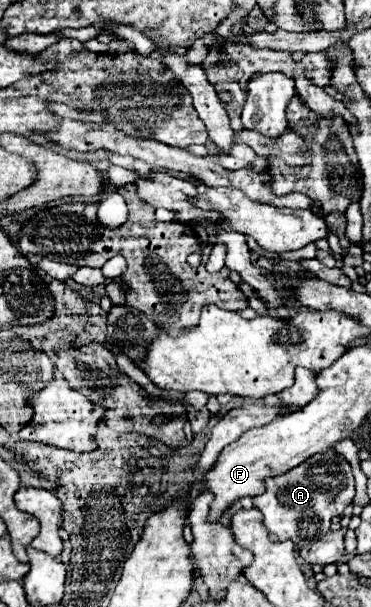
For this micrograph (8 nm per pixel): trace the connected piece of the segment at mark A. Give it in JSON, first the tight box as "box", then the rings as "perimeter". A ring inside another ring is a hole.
{"box":[253,451,355,547],"perimeter":[[[335,451],[321,453],[321,459],[309,459],[277,477],[265,479],[265,493],[253,497],[253,505],[263,513],[263,525],[281,541],[291,539],[303,547],[303,539],[319,539],[329,531],[331,519],[339,517],[355,497],[355,481],[349,463]],[[305,519],[311,523],[305,525]]]}

